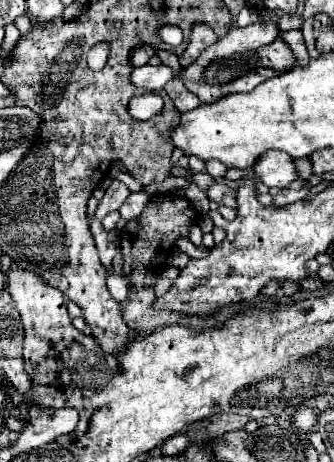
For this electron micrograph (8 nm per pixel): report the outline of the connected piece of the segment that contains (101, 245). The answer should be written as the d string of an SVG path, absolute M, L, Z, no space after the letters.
M92 197L88 201L88 217L90 217L90 229L92 229L92 235L94 235L94 241L96 241L96 247L98 247L98 253L100 253L100 261L102 265L114 273L112 269L112 257L120 251L120 239L118 239L118 231L104 231L102 223L98 219L94 219L94 211L96 211L96 197Z

